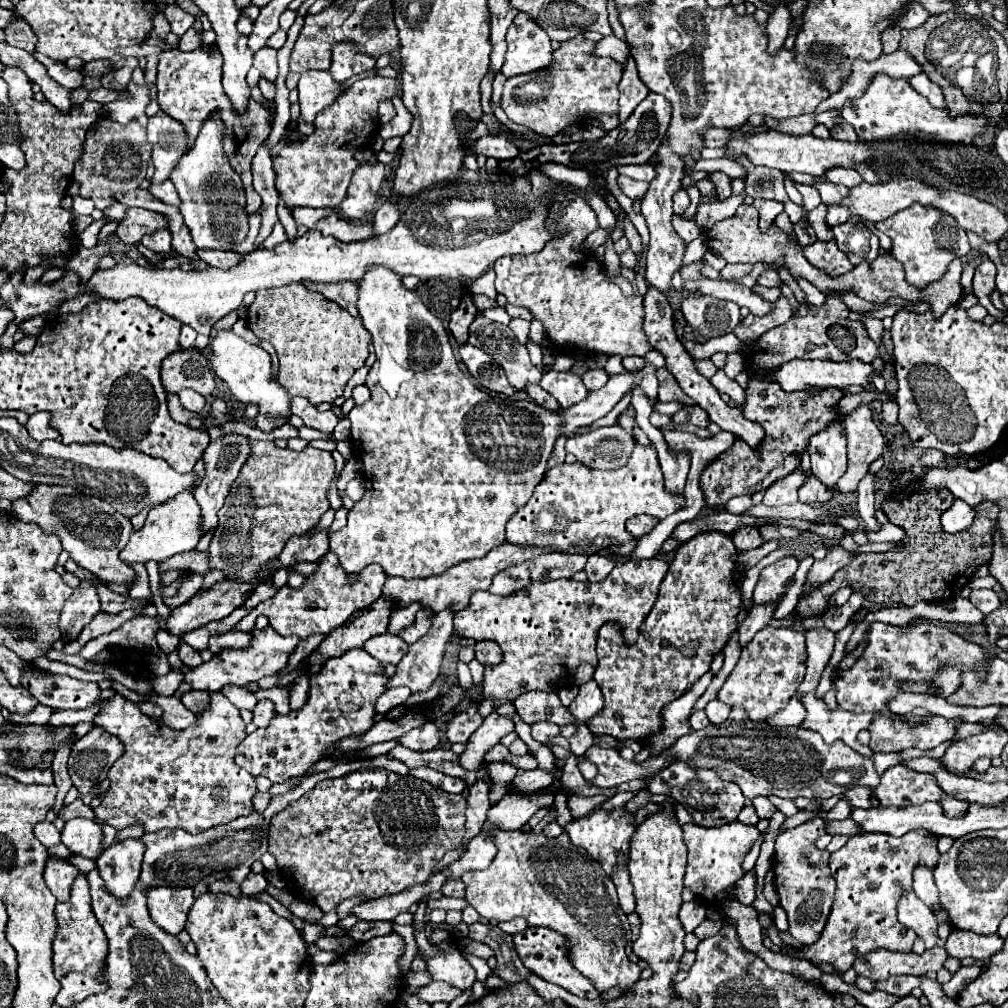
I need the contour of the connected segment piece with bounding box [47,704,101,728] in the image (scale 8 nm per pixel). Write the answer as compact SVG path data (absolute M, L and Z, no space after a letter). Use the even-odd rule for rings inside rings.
M95 704L89 710L57 710L51 720L47 722L51 728L59 728L61 724L79 724L79 722L93 722L95 714L101 710L99 704Z

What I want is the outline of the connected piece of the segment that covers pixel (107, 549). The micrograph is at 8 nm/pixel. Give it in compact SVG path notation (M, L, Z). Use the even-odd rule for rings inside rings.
M37 486L31 490L27 498L19 498L13 502L13 514L19 520L35 522L45 532L53 532L61 538L63 548L71 554L71 558L85 570L93 572L99 580L109 584L127 584L133 586L137 582L135 570L119 558L119 550L127 544L133 526L129 518L119 514L111 504L79 494L73 486Z

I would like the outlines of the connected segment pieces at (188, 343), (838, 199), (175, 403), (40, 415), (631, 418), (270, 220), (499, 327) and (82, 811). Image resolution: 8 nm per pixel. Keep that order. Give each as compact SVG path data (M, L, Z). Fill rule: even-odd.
M183 324L183 326L181 326L181 336L179 336L181 346L183 346L183 348L191 348L191 346L195 344L195 338L197 338L197 332L195 332L189 324Z
M817 182L815 188L821 194L821 200L829 206L833 204L841 204L847 196L849 196L849 188L841 186L841 184L833 184L833 182Z
M167 394L167 400L169 400L169 414L171 414L171 418L173 418L175 422L187 424L191 418L201 418L201 414L197 414L197 412L187 412L187 410L179 404L179 400L177 400L175 394Z
M35 412L29 416L27 430L31 432L31 438L47 440L47 438L59 438L59 432L49 424L49 412Z
M627 406L627 408L619 414L617 424L621 424L621 428L625 428L625 432L633 432L633 426L635 426L635 408L633 408L633 406Z
M263 144L251 164L253 170L253 188L257 190L257 194L261 196L263 204L261 204L261 230L257 236L257 246L263 244L263 240L271 234L273 224L277 222L277 202L279 202L279 194L275 188L275 172L273 172L273 160L269 154L269 146Z
M477 316L469 326L469 340L473 346L491 354L505 370L511 386L523 390L525 384L539 384L541 372L531 364L529 352L521 346L509 326L491 322L485 316Z
M75 800L73 804L65 806L65 808L61 810L59 816L61 816L63 820L71 820L71 818L77 818L77 816L81 816L81 818L89 818L89 820L95 820L95 814L91 812L91 806L85 806L81 800Z

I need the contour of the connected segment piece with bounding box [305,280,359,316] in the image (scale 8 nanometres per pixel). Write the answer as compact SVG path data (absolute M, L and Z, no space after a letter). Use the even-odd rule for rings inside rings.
M341 280L341 282L333 282L333 284L305 284L309 290L321 292L325 294L325 298L337 302L341 308L345 308L349 314L359 316L357 310L357 282L349 282L349 280Z

